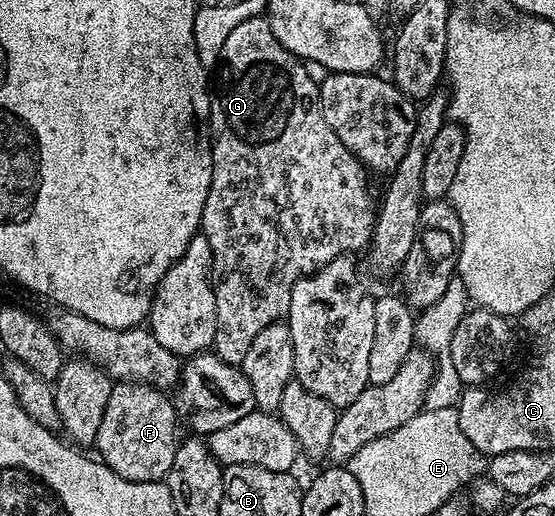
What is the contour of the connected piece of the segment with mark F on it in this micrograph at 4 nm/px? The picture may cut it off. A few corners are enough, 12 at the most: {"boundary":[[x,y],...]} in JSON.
{"boundary":[[113,384],[94,449],[134,483],[164,481],[178,444],[167,392]]}

